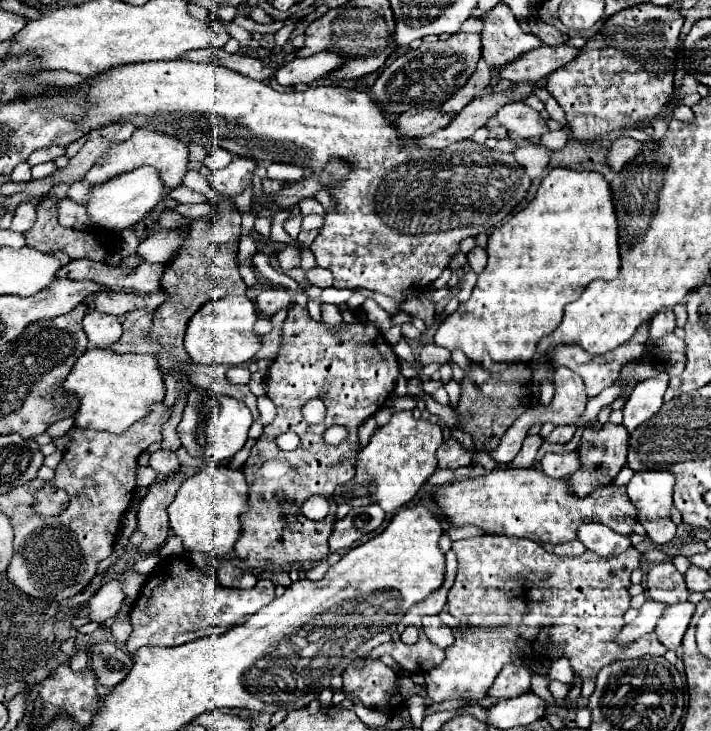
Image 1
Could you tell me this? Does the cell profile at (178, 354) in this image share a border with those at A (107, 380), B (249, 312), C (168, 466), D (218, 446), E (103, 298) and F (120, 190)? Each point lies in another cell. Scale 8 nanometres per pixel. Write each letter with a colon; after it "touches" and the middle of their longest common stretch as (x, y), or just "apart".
A: touches (157, 361)
B: touches (194, 313)
C: touches (168, 449)
D: touches (181, 418)
E: touches (163, 300)
F: apart

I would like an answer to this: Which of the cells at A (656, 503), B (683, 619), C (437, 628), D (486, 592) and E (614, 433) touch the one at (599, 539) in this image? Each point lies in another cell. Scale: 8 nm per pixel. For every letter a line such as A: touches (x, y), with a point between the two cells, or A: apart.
A: apart
B: apart
C: apart
D: touches (607, 556)
E: apart

